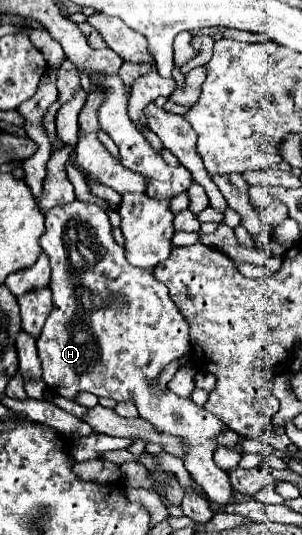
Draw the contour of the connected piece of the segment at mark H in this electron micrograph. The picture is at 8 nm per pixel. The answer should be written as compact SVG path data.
M72 201L48 209L46 213L46 233L40 237L42 249L50 257L52 265L52 297L54 309L48 315L42 333L36 339L38 355L42 361L42 379L58 395L74 401L78 393L88 391L96 397L112 397L114 401L132 401L140 417L150 421L158 433L180 437L186 445L186 457L182 457L184 467L192 479L206 491L206 495L228 505L232 501L232 487L226 471L218 469L212 453L218 445L218 435L224 433L224 423L200 405L194 405L190 397L178 397L170 389L158 389L158 375L166 363L184 357L190 349L188 323L168 295L164 283L160 283L152 271L134 269L126 261L124 249L112 237L112 225L104 209L94 203Z

